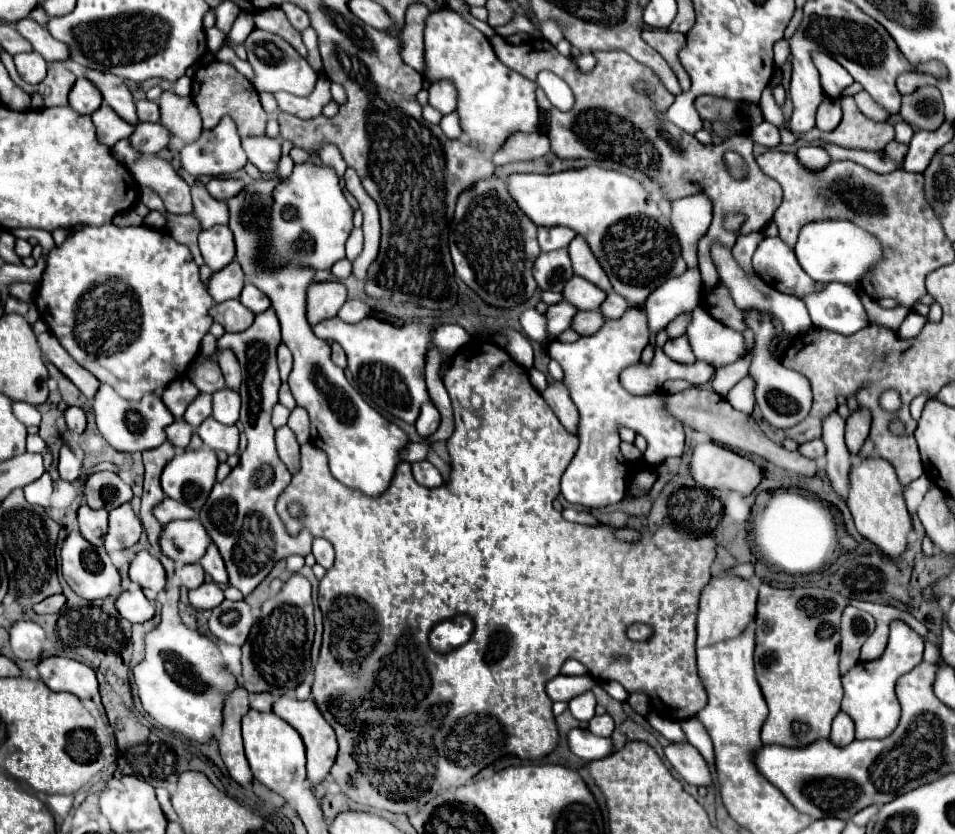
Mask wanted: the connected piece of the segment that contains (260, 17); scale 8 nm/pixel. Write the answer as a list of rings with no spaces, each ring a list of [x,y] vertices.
[[[270,8],[270,10],[258,12],[254,20],[256,20],[256,26],[258,26],[258,28],[264,28],[264,30],[268,30],[268,32],[278,34],[278,36],[284,38],[290,46],[294,46],[302,56],[306,56],[306,46],[302,44],[300,32],[296,32],[296,28],[290,26],[286,14],[284,14],[280,8]]]

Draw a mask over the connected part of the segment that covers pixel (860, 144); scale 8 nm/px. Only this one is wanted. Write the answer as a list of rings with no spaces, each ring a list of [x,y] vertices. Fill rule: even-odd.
[[[852,96],[842,98],[842,110],[844,118],[832,132],[820,132],[812,128],[806,134],[796,134],[800,140],[806,142],[832,142],[842,148],[854,148],[854,150],[868,150],[868,152],[882,152],[888,142],[894,140],[894,128],[890,122],[874,122],[866,118]]]

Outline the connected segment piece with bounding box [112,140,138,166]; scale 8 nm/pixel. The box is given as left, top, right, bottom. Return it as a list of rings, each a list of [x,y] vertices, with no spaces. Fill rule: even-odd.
[[[120,140],[114,148],[112,154],[116,154],[116,158],[120,158],[120,162],[124,162],[128,166],[128,162],[132,162],[132,158],[138,158],[138,154],[130,148],[128,140]]]

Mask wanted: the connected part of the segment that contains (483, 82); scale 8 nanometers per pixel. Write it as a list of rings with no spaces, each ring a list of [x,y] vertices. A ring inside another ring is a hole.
[[[442,8],[432,12],[426,18],[426,28],[424,28],[424,72],[422,78],[430,84],[440,82],[440,80],[448,80],[454,84],[456,92],[458,92],[458,106],[456,112],[460,116],[460,126],[462,126],[462,136],[460,140],[476,146],[476,148],[490,148],[490,150],[500,150],[508,138],[514,132],[538,132],[538,104],[536,104],[536,82],[524,78],[522,74],[510,70],[508,66],[504,66],[496,54],[492,52],[492,46],[488,42],[488,38],[478,32],[474,26],[470,26],[464,18],[460,18],[454,10],[450,8]]]

